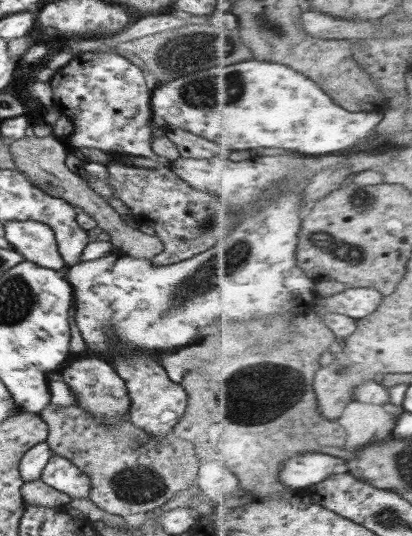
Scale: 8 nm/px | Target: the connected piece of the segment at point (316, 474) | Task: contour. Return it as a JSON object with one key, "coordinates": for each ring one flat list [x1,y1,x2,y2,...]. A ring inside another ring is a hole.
{"coordinates":[[306,452,285,462,281,480,290,488,307,490,333,474,349,473,346,460,329,454]]}

